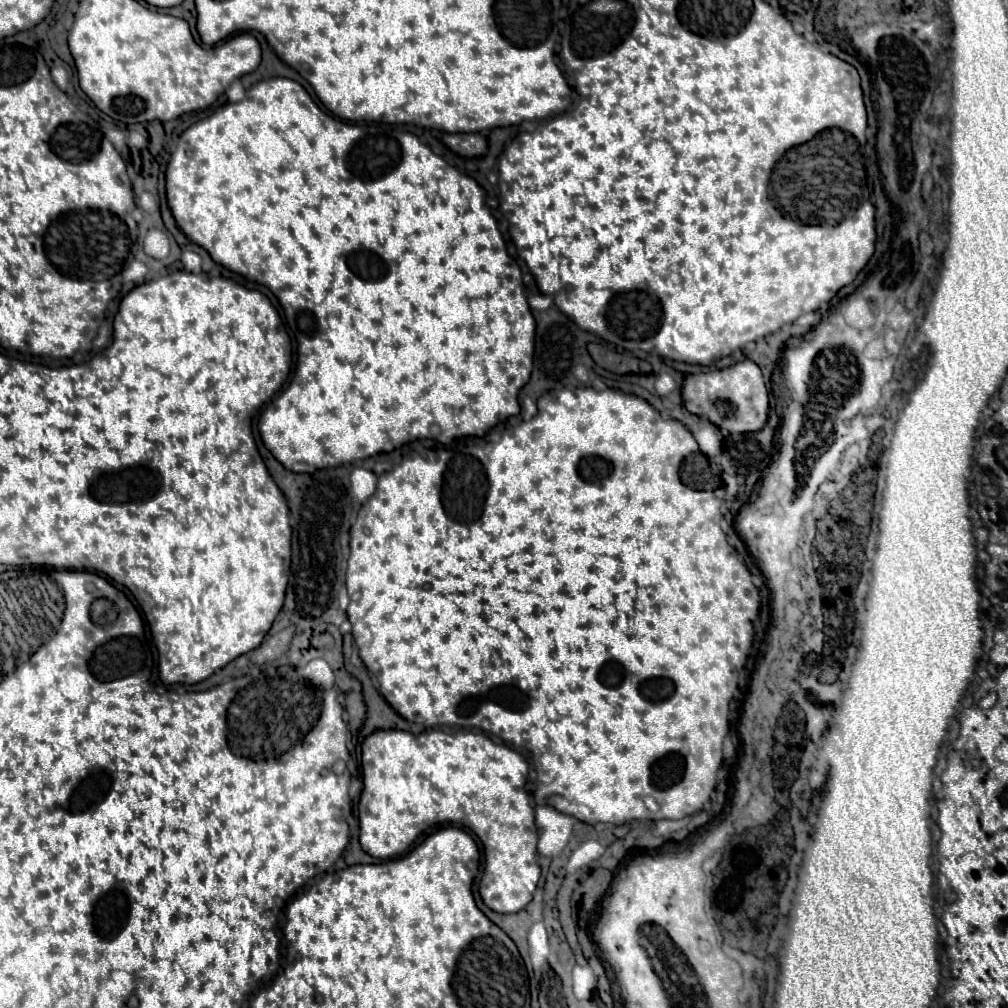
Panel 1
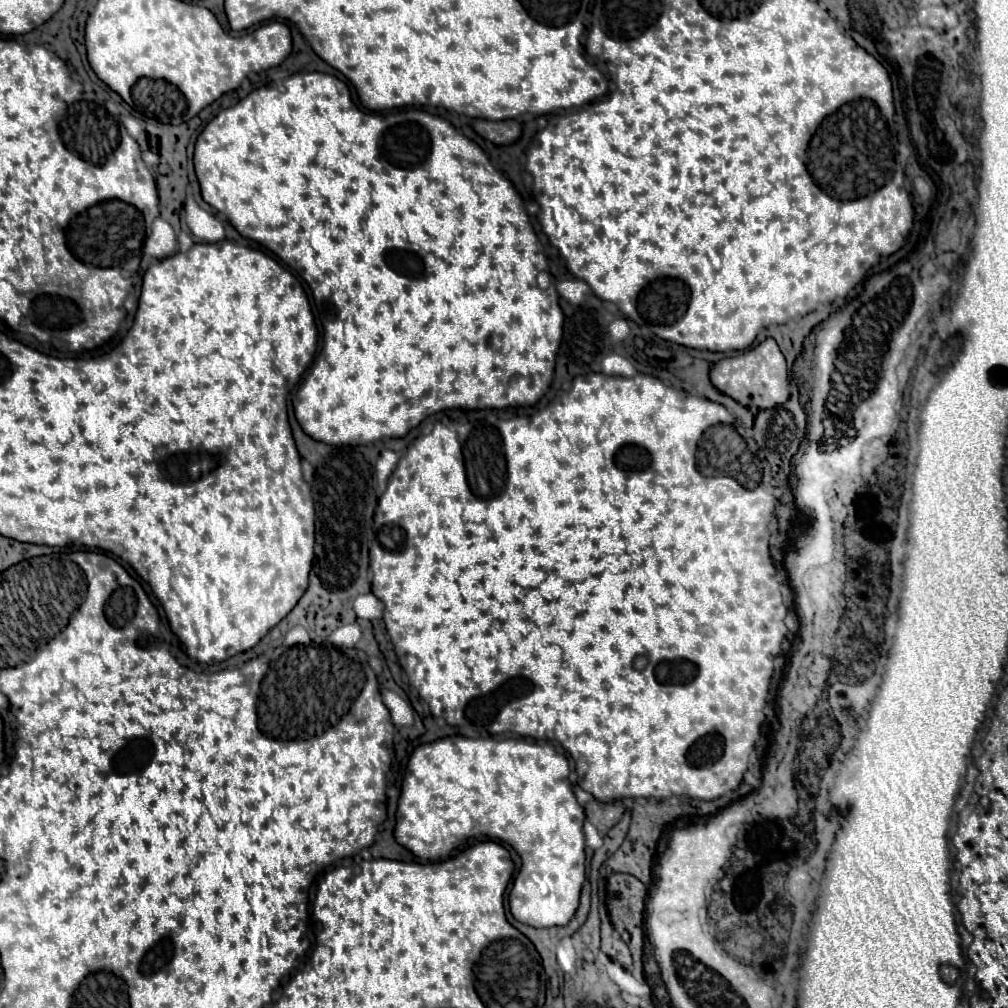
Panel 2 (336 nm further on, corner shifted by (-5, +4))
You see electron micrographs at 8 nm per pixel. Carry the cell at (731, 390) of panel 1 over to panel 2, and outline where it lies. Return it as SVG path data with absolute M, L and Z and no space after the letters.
M765 339L755 349L749 349L743 355L721 359L709 373L711 383L717 391L735 399L745 407L771 409L775 405L783 405L789 399L789 381L787 381L787 365L781 355L777 343L773 339Z

